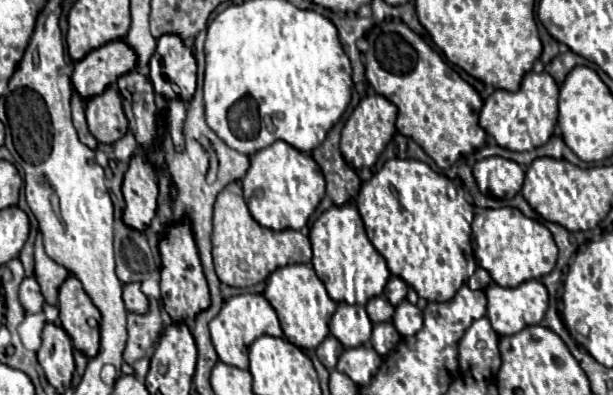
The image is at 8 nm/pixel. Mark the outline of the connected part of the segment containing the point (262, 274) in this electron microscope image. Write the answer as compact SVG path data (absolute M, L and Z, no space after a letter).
M240 183L226 185L214 205L214 235L212 235L212 255L216 275L222 283L232 287L252 287L268 279L268 275L282 265L290 263L310 263L311 243L306 235L294 229L274 231L262 227L252 219L246 201L242 197Z

